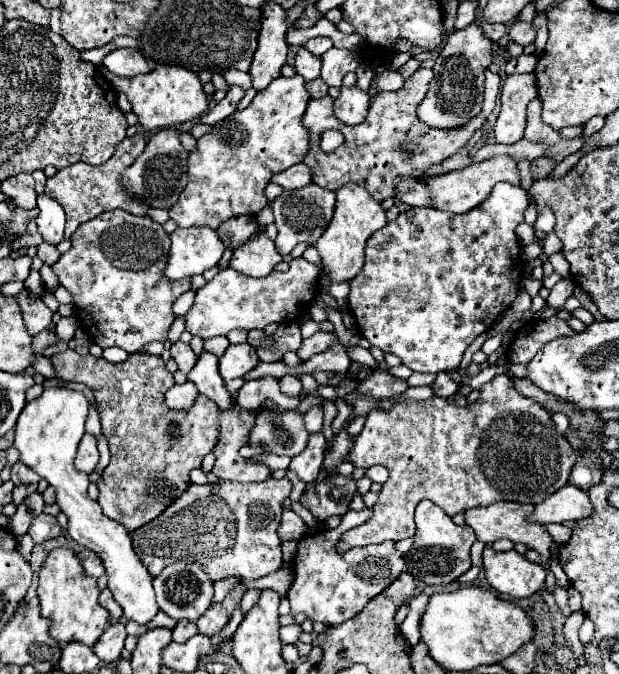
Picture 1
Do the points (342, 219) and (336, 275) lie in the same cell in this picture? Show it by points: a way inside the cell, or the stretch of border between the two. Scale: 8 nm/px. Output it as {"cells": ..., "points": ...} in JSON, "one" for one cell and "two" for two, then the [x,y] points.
{"cells":"one","points":[[343,264]]}

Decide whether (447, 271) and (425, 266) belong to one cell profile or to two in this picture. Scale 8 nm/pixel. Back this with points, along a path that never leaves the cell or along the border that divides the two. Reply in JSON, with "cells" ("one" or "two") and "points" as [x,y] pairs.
{"cells":"one","points":[[436,267]]}

